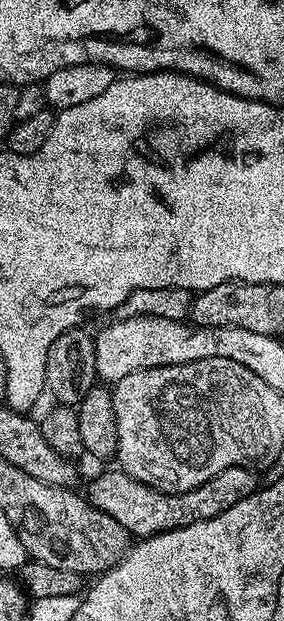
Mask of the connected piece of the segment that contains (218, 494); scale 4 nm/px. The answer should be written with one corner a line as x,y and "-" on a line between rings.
230,466
230,470
222,470
222,474
214,474
202,486
185,492
160,492
156,488
146,486
124,472
100,472
88,484
86,499
93,508
108,512
114,522
118,522
133,537
157,536
181,526
190,526
190,522
202,522
206,518
214,518
222,514
222,510
230,510
242,498
256,495
257,473
250,468

